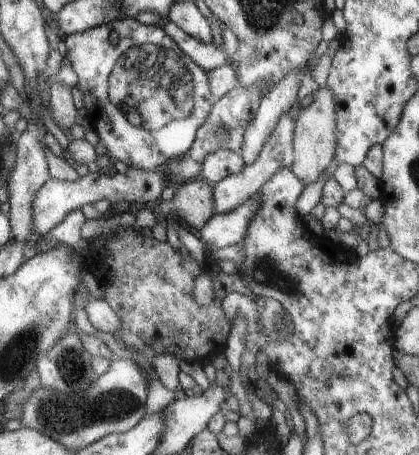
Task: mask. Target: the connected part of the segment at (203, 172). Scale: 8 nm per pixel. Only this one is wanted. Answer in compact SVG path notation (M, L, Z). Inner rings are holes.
M218 149L204 157L199 174L200 178L212 186L228 175L239 173L245 165L239 152Z

